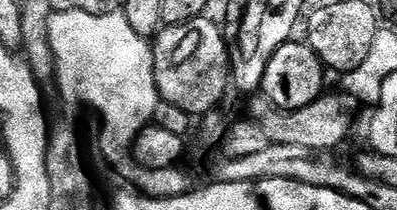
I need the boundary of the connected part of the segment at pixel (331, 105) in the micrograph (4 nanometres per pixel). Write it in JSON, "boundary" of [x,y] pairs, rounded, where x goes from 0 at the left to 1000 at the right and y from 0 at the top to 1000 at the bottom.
{"boundary":[[[821,443],[783,495],[773,495],[773,514],[725,533],[700,524],[665,457],[647,457],[630,481],[640,486],[627,505],[625,557],[635,576],[662,590],[662,629],[678,638],[680,681],[751,690],[791,724],[839,724],[879,638],[879,495],[884,486],[877,462],[856,467],[849,448],[826,448]]]}

